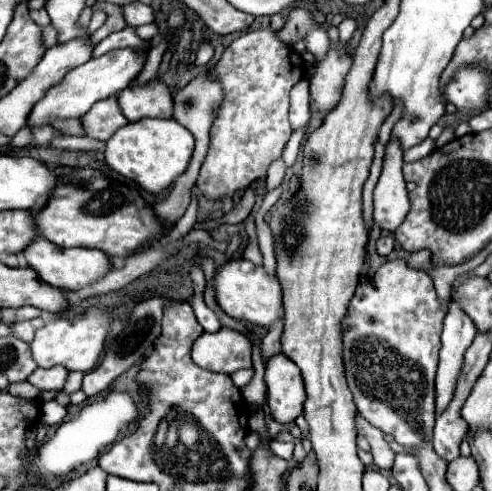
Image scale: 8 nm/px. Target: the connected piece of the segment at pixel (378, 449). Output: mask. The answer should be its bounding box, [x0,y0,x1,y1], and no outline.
[355,414,395,470]

